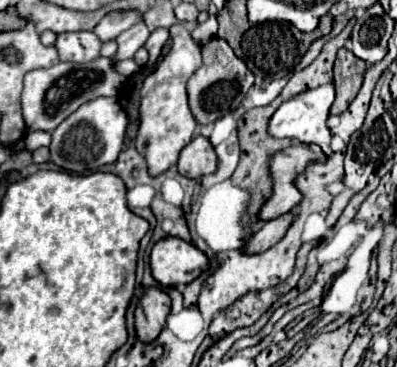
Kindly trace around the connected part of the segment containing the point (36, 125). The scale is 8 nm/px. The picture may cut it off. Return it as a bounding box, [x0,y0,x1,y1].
[22,57,126,131]

